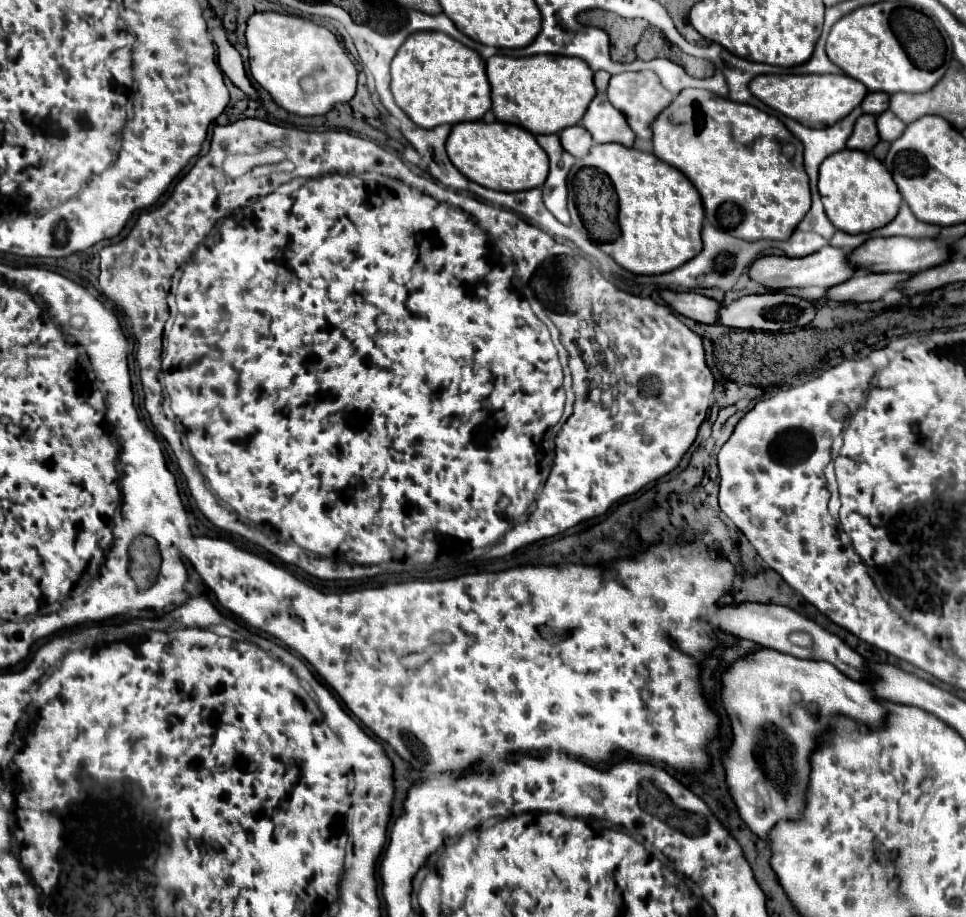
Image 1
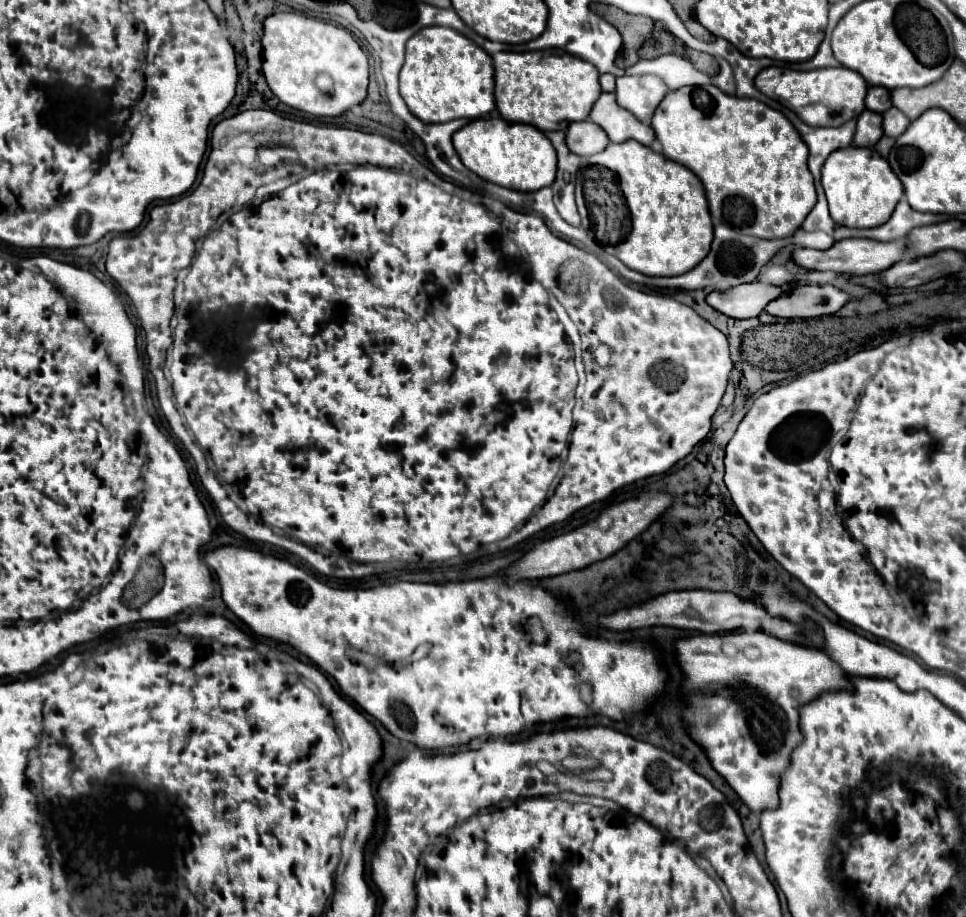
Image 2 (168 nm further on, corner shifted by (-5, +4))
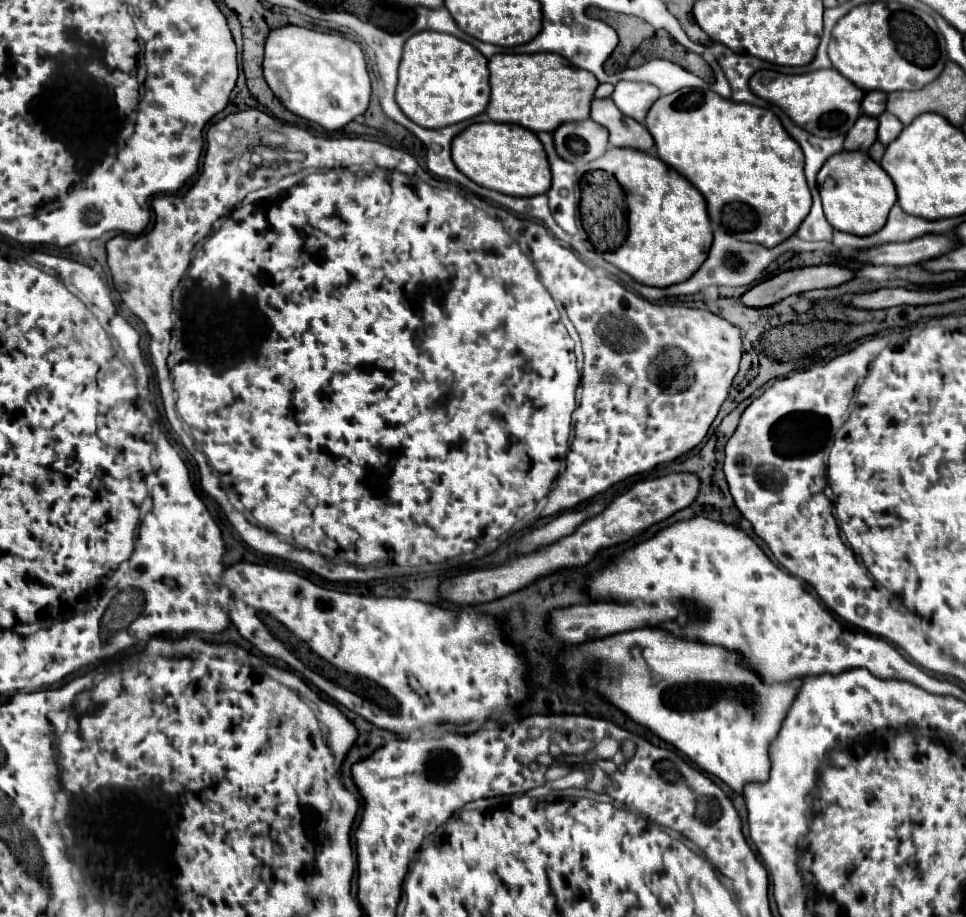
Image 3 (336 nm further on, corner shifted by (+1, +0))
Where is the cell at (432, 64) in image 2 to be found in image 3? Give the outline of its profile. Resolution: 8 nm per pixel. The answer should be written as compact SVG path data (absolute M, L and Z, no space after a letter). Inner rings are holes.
M431 30L407 40L399 66L397 104L415 124L423 128L437 128L433 124L441 124L445 128L483 114L489 102L489 90L487 58L471 44L457 36Z

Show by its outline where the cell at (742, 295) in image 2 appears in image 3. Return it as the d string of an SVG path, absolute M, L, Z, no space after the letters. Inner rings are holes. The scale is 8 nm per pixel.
M821 264L821 266L807 266L781 272L741 296L741 302L751 308L765 308L775 302L781 302L789 296L797 296L807 290L815 288L833 288L853 280L857 270L839 266L839 264Z

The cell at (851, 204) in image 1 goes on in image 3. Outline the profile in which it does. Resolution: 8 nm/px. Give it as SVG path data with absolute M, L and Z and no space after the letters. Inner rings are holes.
M843 150L831 156L817 174L817 186L829 224L835 230L855 236L871 236L879 232L887 222L891 206L897 202L897 192L891 178L887 178L885 170L865 152Z

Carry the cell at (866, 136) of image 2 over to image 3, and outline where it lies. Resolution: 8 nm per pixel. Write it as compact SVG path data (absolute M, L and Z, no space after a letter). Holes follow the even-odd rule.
M861 116L855 126L847 132L845 138L845 150L859 150L859 152L867 152L873 142L877 140L877 118L871 116Z

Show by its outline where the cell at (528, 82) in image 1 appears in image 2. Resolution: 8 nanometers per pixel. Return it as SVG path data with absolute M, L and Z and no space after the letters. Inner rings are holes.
M551 48L539 52L497 52L493 56L494 97L496 109L509 122L523 122L537 126L539 130L567 130L571 122L585 120L601 94L599 72L591 62L585 62L569 52Z

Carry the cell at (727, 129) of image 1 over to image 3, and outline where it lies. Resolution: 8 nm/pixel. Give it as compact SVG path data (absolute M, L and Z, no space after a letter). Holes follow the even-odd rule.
M681 88L673 94L661 96L651 106L645 126L655 140L659 158L703 194L715 230L725 230L743 242L771 242L763 246L777 246L793 236L809 214L811 192L803 174L803 152L771 110L721 98L711 90Z

